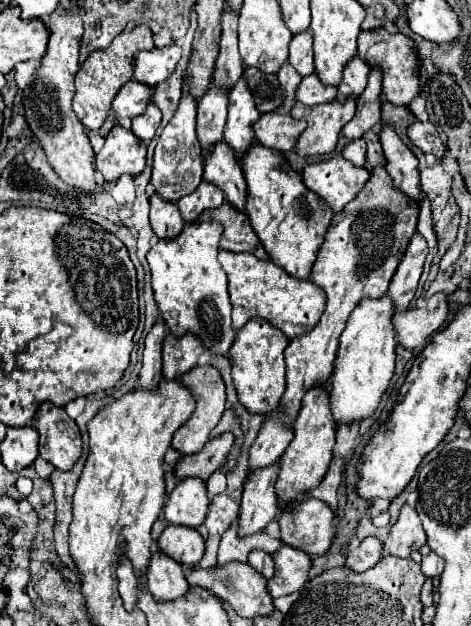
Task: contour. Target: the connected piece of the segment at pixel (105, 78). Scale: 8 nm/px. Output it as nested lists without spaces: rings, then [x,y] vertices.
[[[141,24],[135,26],[133,30],[123,30],[119,36],[115,36],[115,40],[107,48],[89,54],[89,58],[83,62],[83,66],[77,72],[75,78],[77,94],[73,98],[73,112],[77,114],[77,118],[85,128],[99,130],[99,126],[105,122],[111,110],[111,102],[115,94],[133,76],[133,54],[137,50],[151,50],[151,48],[153,48],[153,34],[149,26]]]

